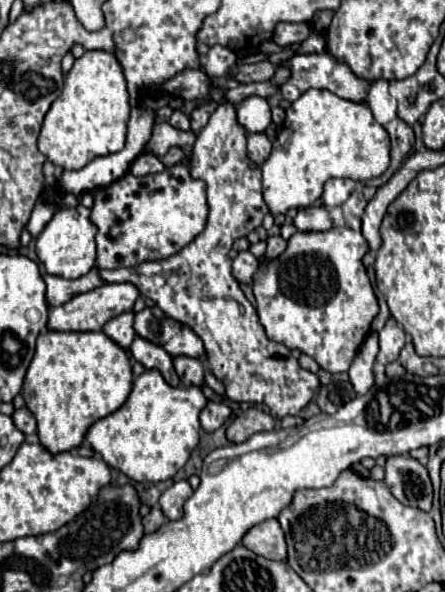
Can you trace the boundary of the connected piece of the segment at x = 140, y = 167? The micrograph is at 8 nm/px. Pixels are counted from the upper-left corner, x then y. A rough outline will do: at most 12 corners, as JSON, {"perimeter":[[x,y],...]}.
{"perimeter":[[141,153],[131,173],[137,177],[159,173],[165,165],[153,153]]}

